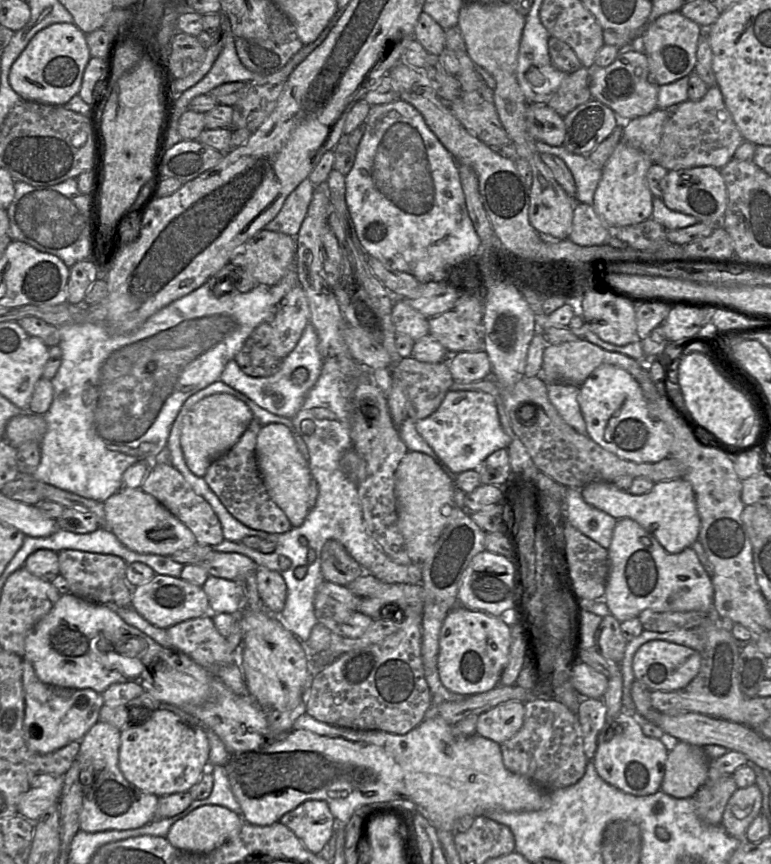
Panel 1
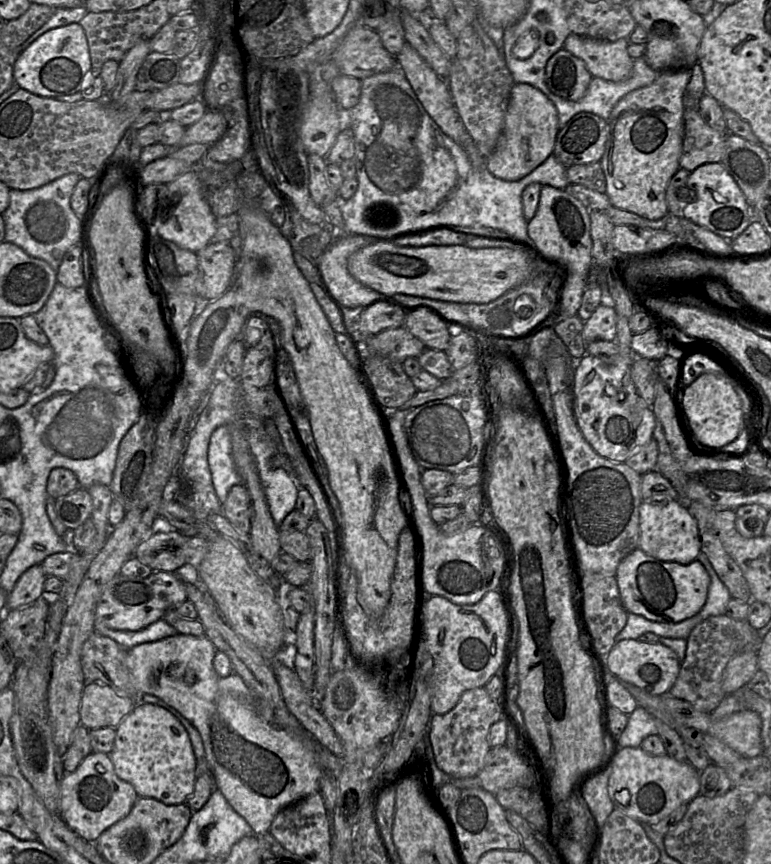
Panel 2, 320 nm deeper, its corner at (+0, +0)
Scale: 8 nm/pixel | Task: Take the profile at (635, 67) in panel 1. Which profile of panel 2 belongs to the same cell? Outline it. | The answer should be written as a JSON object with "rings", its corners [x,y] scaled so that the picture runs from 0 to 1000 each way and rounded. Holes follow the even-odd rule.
{"rings":[[[741,38],[730,57],[752,67],[769,89],[808,95],[818,88],[822,76],[822,68],[815,63],[816,52],[816,44],[783,47]]]}

